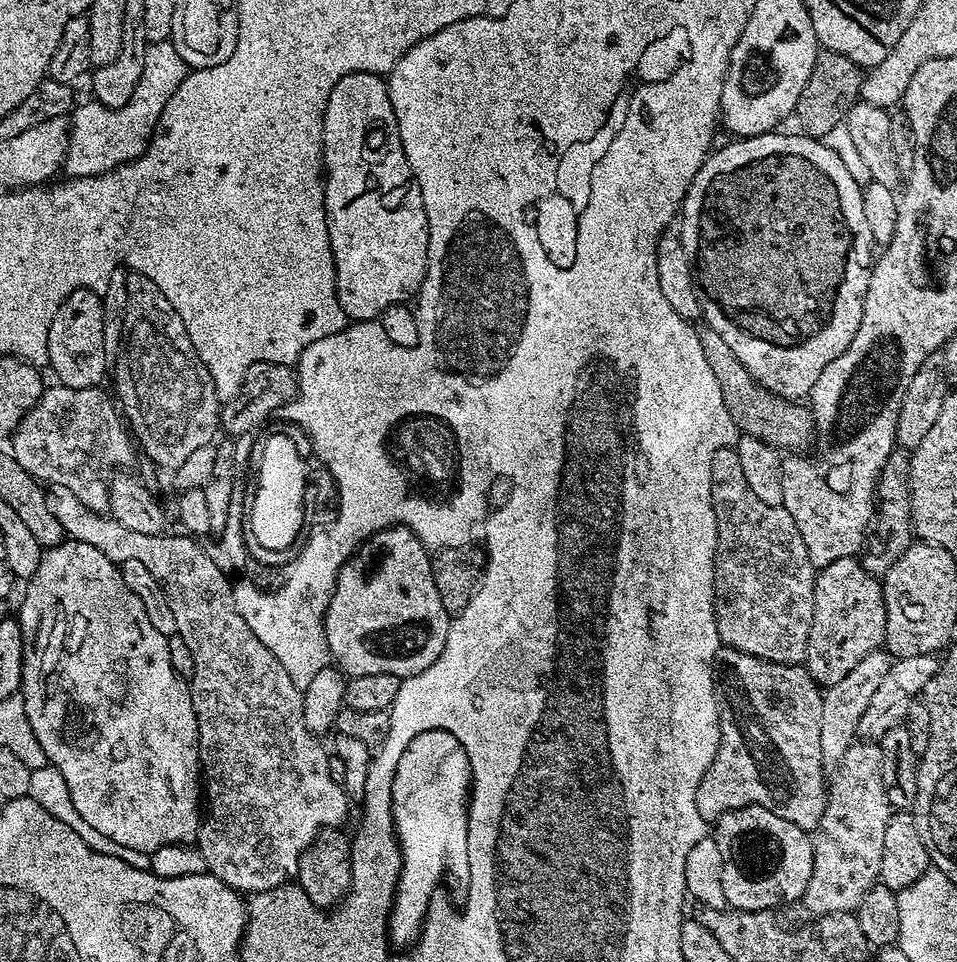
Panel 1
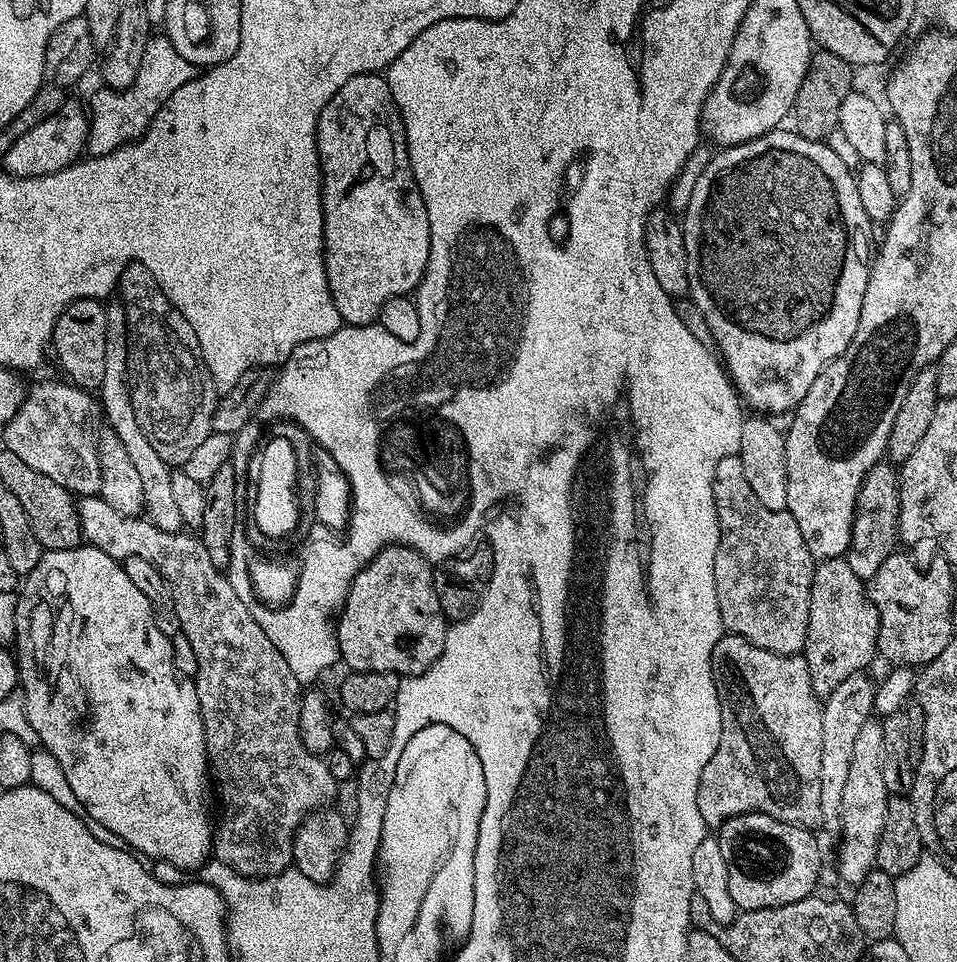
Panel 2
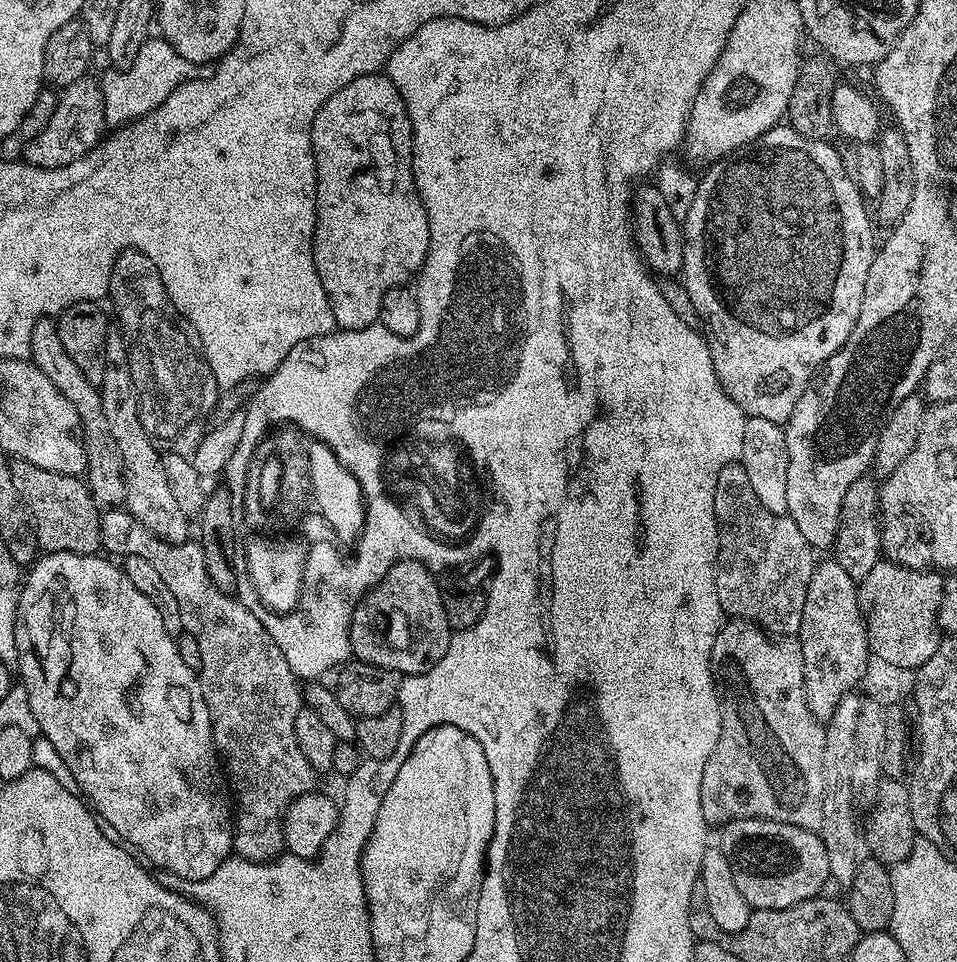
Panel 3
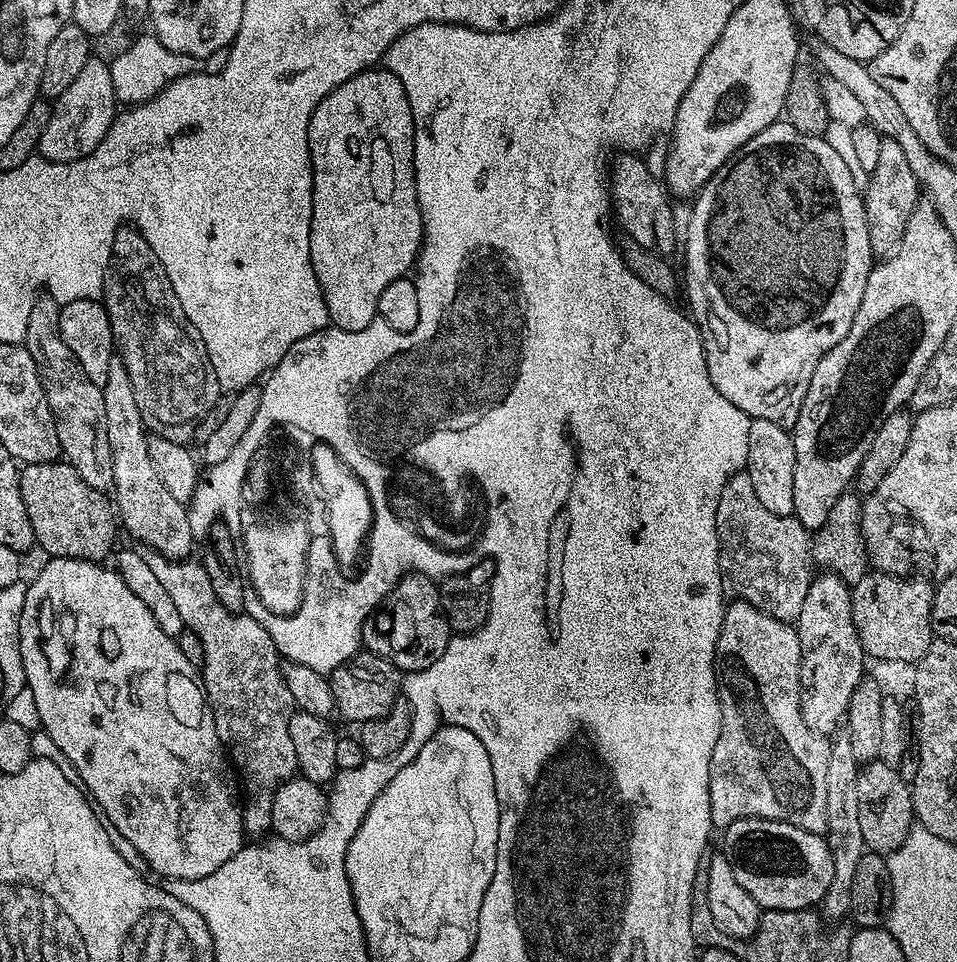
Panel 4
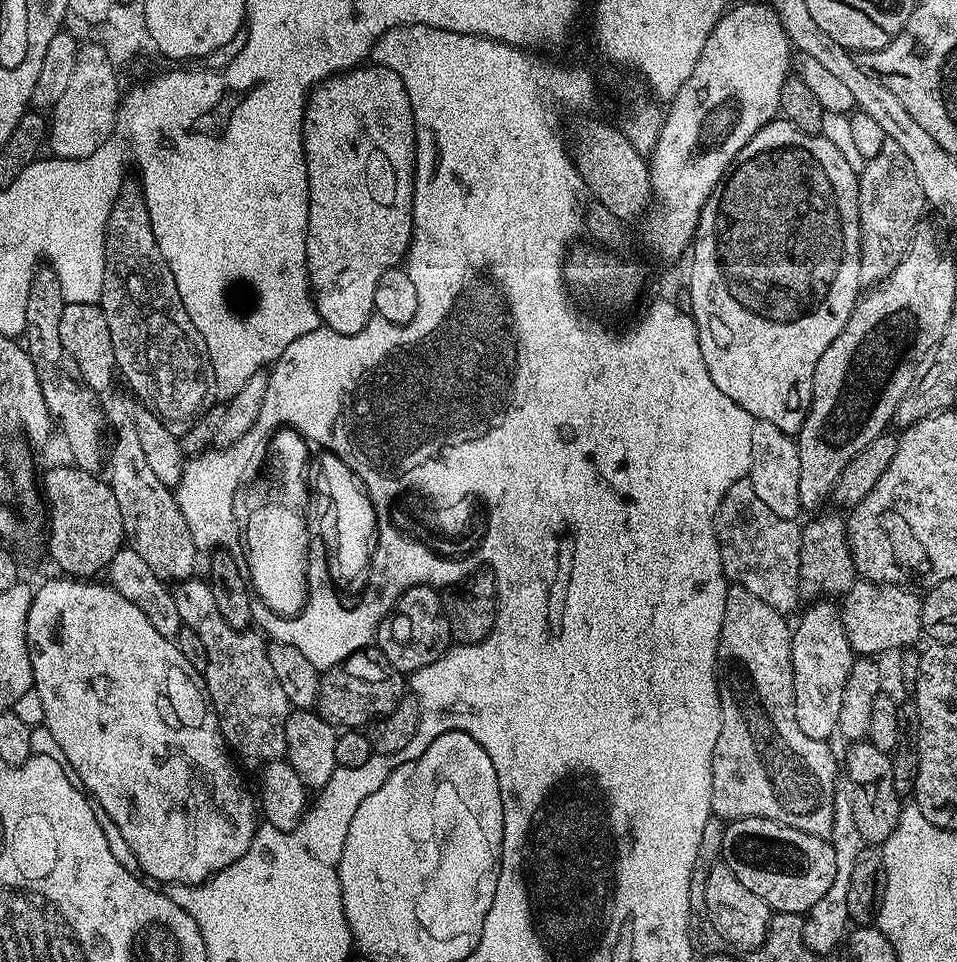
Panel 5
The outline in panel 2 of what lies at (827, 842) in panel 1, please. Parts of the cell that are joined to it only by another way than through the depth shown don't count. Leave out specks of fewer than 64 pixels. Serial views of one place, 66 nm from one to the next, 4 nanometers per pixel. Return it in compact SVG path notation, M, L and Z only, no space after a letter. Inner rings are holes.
M873 718L858 730L858 738L854 742L854 755L850 758L850 775L846 778L846 786L842 790L842 810L840 811L840 853L837 854L836 868L840 876L849 886L855 886L866 878L866 874L873 871L876 863L876 851L878 850L878 838L884 829L886 822L886 810L888 809L888 797L886 781L882 778L882 766L886 759L886 738L884 726L879 719Z

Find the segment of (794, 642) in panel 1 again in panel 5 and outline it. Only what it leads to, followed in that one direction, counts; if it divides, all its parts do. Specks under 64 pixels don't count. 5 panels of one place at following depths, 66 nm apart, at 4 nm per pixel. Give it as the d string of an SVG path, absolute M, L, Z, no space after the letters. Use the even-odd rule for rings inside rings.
M745 478L734 482L730 490L722 498L716 515L716 537L720 543L720 557L724 567L724 575L732 584L741 584L750 594L762 598L774 610L785 614L797 611L796 603L802 600L800 594L800 551L802 550L802 538L800 537L801 525L796 520L778 518L762 498L758 498L751 479Z

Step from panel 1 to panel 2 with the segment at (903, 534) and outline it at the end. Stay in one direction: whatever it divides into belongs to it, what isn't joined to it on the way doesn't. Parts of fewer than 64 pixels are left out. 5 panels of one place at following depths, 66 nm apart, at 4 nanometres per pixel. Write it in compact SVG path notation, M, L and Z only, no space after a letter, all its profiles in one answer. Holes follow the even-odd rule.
M881 462L872 467L860 487L856 499L856 517L852 520L852 544L848 547L846 559L858 578L865 582L878 574L878 566L898 548L900 531L900 473L897 465Z

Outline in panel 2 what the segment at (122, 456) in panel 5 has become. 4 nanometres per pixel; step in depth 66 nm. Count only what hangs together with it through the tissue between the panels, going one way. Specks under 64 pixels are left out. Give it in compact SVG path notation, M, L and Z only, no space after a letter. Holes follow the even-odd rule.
M119 298L113 299L106 307L106 363L102 386L98 390L98 407L103 419L108 419L107 427L120 439L126 454L130 454L134 467L138 469L142 481L146 519L163 532L181 531L184 523L174 503L170 487L173 469L158 454L158 450L154 450L150 438L142 434L138 418L134 418L132 386L128 382L128 323L124 304Z

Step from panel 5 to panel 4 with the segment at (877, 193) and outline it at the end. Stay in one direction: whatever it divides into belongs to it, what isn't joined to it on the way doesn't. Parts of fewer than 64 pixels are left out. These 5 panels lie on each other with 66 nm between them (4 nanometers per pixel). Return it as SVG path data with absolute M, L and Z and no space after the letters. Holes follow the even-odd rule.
M882 139L882 150L878 150L878 163L870 173L868 186L863 189L862 195L872 255L876 258L891 257L902 242L902 234L906 230L906 222L910 222L910 214L914 214L917 204L922 200L921 184L910 170L905 151L898 143Z

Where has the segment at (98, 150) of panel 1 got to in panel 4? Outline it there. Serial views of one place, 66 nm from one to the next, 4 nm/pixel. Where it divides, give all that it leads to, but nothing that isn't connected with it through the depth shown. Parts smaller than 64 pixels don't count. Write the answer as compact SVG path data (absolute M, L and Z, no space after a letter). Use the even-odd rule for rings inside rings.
M146 32L146 35L138 37L117 53L111 59L109 68L117 101L131 106L144 103L150 97L156 96L170 82L180 77L198 73L220 74L226 68L227 62L229 62L228 48L214 51L209 56L178 54L176 51L167 50L154 34Z

